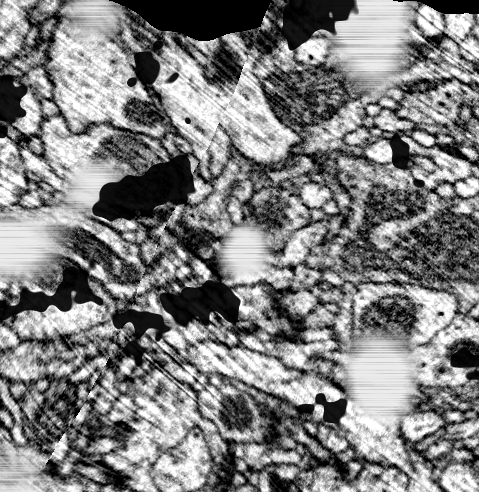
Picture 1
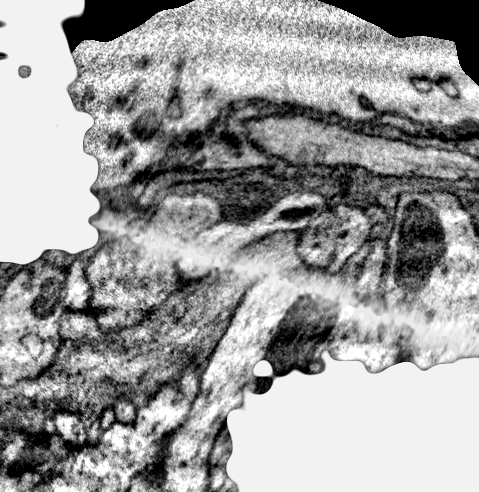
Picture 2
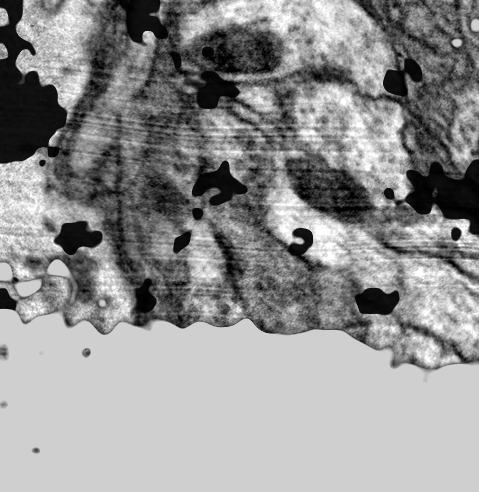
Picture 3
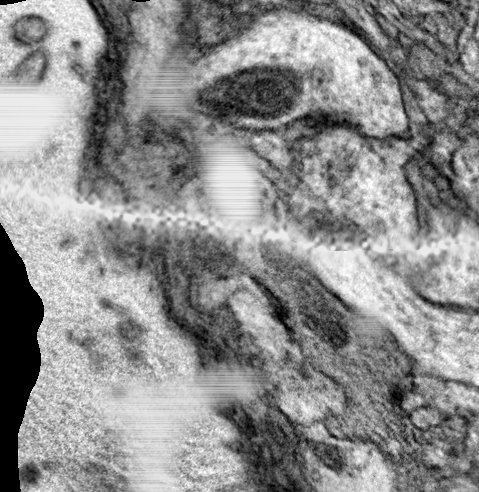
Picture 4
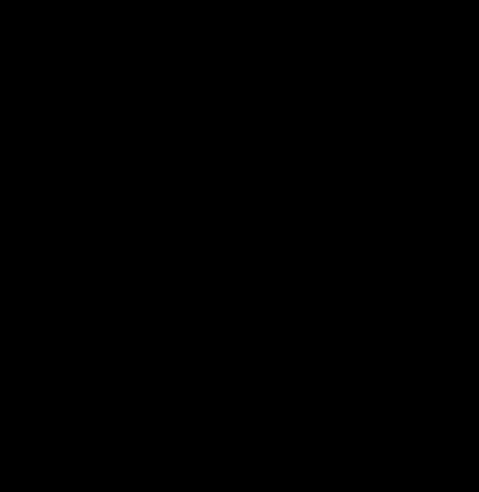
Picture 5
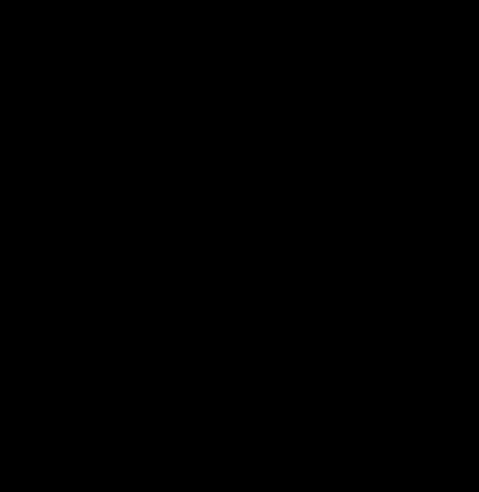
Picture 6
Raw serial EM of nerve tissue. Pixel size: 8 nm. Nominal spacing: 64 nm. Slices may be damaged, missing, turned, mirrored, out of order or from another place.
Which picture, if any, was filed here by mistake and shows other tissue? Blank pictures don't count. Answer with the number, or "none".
1

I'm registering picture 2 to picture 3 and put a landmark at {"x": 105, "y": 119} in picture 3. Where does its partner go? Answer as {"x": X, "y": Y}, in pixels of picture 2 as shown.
{"x": 333, "y": 145}

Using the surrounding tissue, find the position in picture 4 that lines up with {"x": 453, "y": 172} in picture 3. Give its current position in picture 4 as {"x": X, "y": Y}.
{"x": 454, "y": 201}

